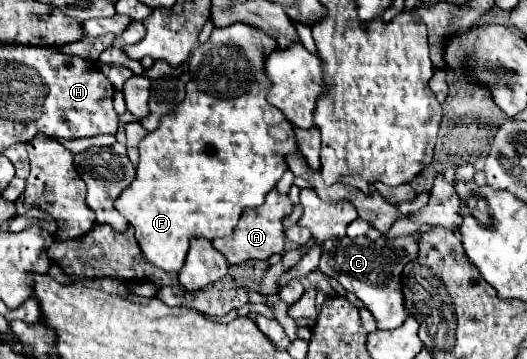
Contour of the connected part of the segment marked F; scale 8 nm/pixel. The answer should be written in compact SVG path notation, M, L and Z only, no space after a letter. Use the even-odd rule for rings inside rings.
M234 23L228 25L224 29L214 29L210 39L206 43L200 43L194 53L190 55L188 61L188 71L190 71L190 81L188 81L188 97L184 99L184 103L180 103L170 115L164 115L160 121L160 127L152 133L148 133L142 141L140 141L140 161L136 165L136 177L130 183L130 187L126 187L120 197L114 201L114 207L128 219L128 223L136 229L136 241L140 245L140 251L144 255L144 259L156 267L160 267L166 273L178 273L184 267L186 261L186 253L188 253L188 241L192 237L204 237L204 239L216 239L216 237L228 237L232 233L232 229L238 223L238 217L244 209L248 207L258 207L264 203L266 193L276 185L276 181L282 177L282 173L288 169L284 155L286 153L294 153L296 151L296 139L292 133L292 123L284 121L284 115L274 107L268 105L266 101L266 93L268 93L268 77L264 77L264 49L272 49L272 45L276 45L276 41L272 37L268 37L266 33L254 29L252 25L246 23ZM214 95L240 95L240 97L232 97L232 99L222 99L222 97L214 97Z

